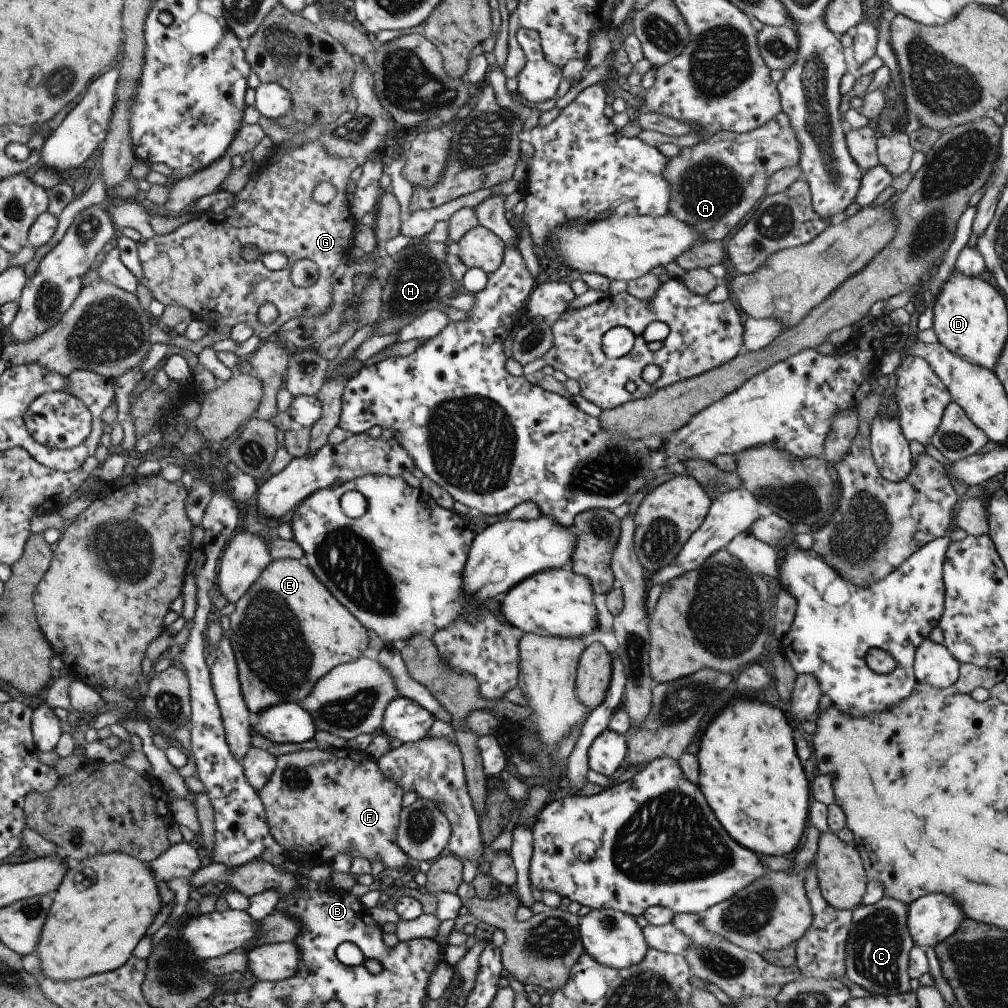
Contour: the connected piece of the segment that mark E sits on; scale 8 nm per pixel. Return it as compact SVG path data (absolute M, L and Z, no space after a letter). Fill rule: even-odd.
M297 559L269 561L247 592L234 602L233 612L228 618L227 634L238 670L241 694L251 716L279 703L298 704L309 694L311 684L325 676L325 672L358 659L367 648L366 628L331 596L309 567L300 564Z

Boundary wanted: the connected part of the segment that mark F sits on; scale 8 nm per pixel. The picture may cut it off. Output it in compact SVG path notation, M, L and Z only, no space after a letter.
M341 747L335 749L335 752L331 754L331 749L327 750L301 750L301 752L293 751L291 753L285 753L275 756L276 767L270 774L267 782L263 785L263 788L258 793L259 800L261 801L266 823L268 824L269 834L283 847L285 856L296 863L299 867L318 867L319 865L329 864L336 854L340 852L349 852L352 858L363 857L369 862L376 858L381 861L384 868L397 868L406 864L408 858L406 854L397 846L396 832L398 827L398 814L402 809L400 807L401 797L403 795L402 790L391 780L385 778L378 769L376 762L373 762L369 756L365 756L365 752L357 752L357 749L349 749L348 747Z

